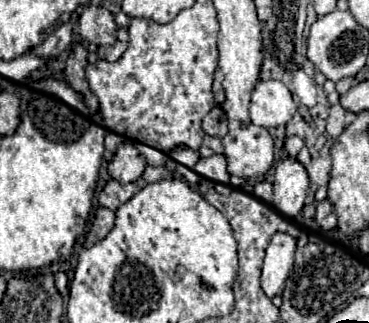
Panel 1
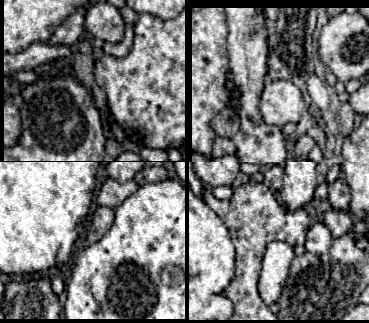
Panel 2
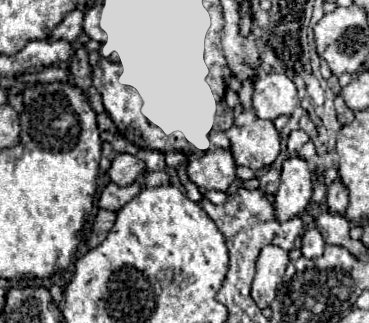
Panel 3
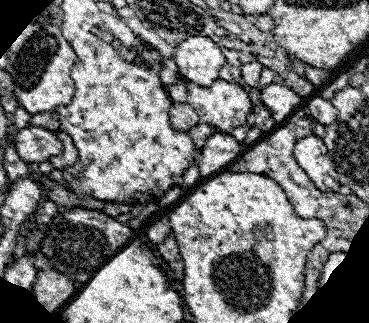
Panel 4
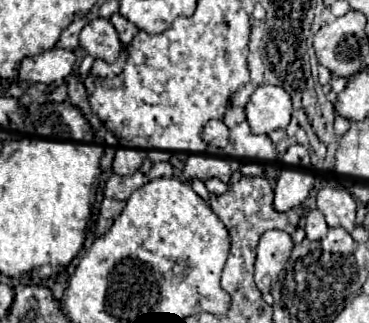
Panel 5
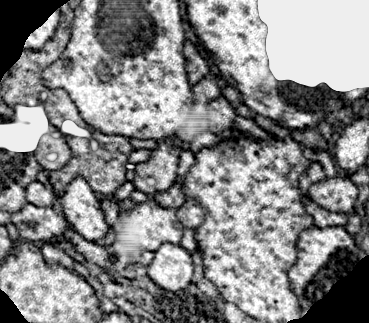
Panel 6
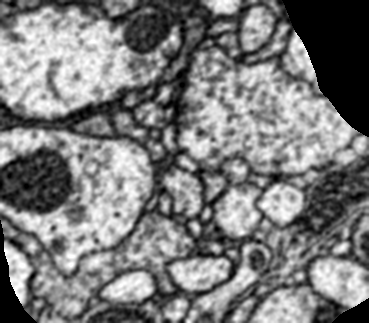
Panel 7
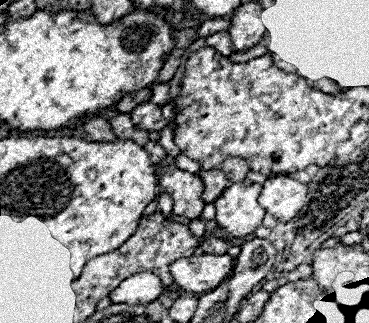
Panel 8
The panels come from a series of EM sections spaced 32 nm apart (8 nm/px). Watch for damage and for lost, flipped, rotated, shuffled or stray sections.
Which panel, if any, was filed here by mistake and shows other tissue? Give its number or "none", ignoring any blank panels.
none

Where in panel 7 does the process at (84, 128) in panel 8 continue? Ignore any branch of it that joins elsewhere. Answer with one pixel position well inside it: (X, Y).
(98, 125)

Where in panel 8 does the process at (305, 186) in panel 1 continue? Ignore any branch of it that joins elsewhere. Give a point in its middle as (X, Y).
(196, 276)

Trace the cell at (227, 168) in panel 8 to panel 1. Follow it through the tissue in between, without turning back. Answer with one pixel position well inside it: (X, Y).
(215, 124)

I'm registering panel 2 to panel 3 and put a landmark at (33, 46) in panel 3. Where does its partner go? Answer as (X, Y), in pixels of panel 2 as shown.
(36, 46)

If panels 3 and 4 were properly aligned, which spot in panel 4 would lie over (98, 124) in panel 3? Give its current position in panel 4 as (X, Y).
(110, 214)

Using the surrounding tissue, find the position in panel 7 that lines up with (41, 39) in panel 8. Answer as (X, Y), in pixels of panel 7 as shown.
(47, 32)

